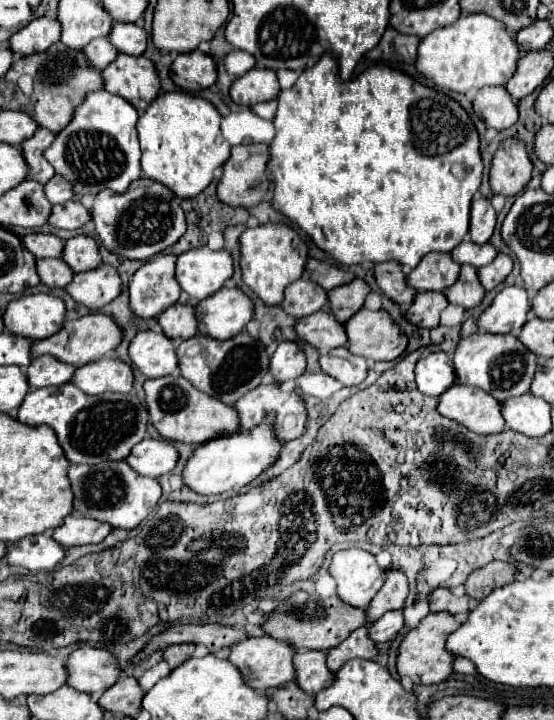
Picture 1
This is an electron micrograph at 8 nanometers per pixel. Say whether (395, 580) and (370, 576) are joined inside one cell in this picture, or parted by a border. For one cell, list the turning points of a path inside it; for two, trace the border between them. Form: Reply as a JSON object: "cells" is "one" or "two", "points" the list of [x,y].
{"cells":"two","points":[[365,610],[376,596],[376,593],[380,591],[382,585],[384,585],[386,571]]}

